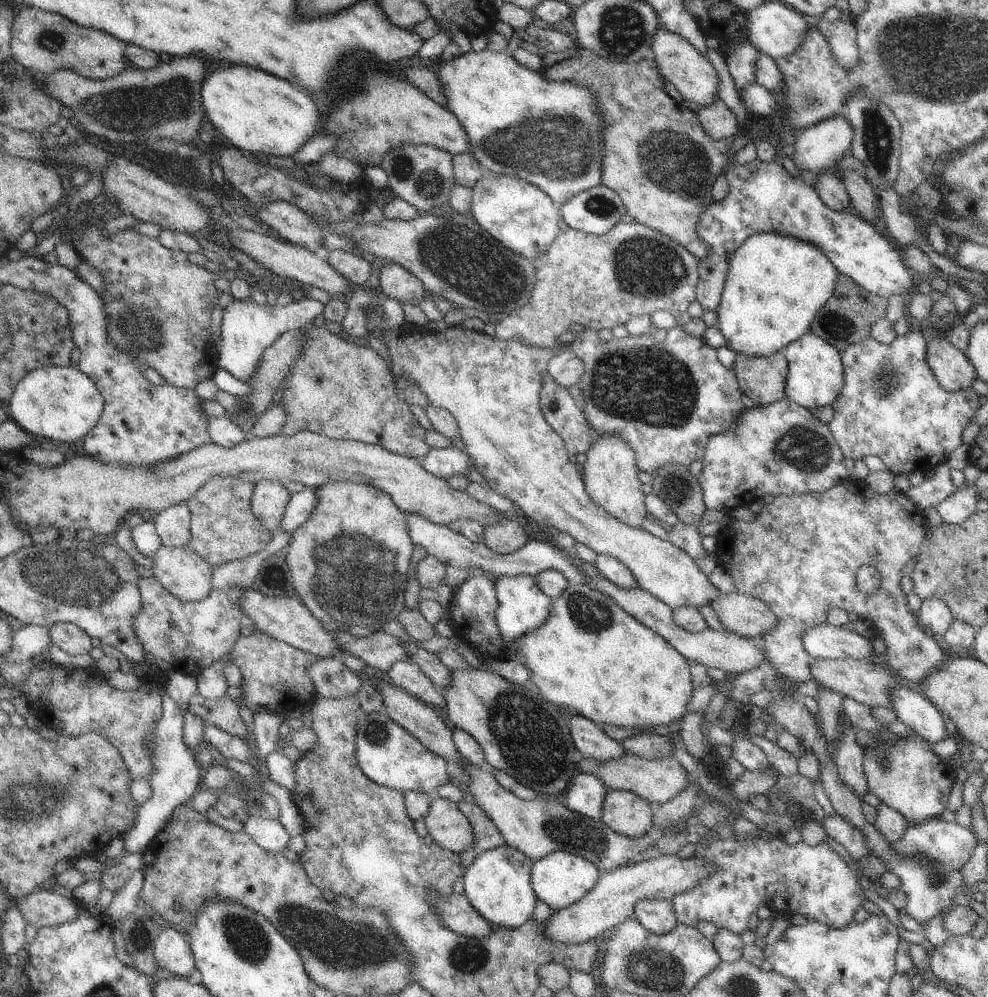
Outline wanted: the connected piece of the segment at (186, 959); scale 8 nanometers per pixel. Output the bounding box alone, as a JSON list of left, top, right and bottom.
[154,927,196,979]

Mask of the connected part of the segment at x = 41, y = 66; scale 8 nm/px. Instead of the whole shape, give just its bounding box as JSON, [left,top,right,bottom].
[11,7,131,80]

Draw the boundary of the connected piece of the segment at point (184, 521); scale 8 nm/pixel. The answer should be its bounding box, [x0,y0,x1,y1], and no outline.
[153,504,191,547]

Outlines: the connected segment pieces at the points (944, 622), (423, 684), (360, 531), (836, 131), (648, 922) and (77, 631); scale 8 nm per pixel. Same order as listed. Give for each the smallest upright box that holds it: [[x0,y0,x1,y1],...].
[[918,600,954,636],[388,660,445,709],[286,480,416,638],[785,115,854,172],[633,899,677,934],[49,623,92,654]]

